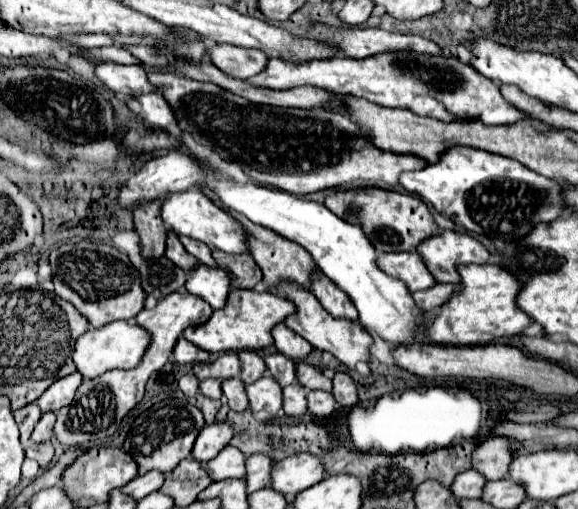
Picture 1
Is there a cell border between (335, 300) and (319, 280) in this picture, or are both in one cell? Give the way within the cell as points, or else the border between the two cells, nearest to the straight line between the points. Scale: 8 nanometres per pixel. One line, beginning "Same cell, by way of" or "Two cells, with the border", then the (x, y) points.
Same cell, by way of (327, 297)

